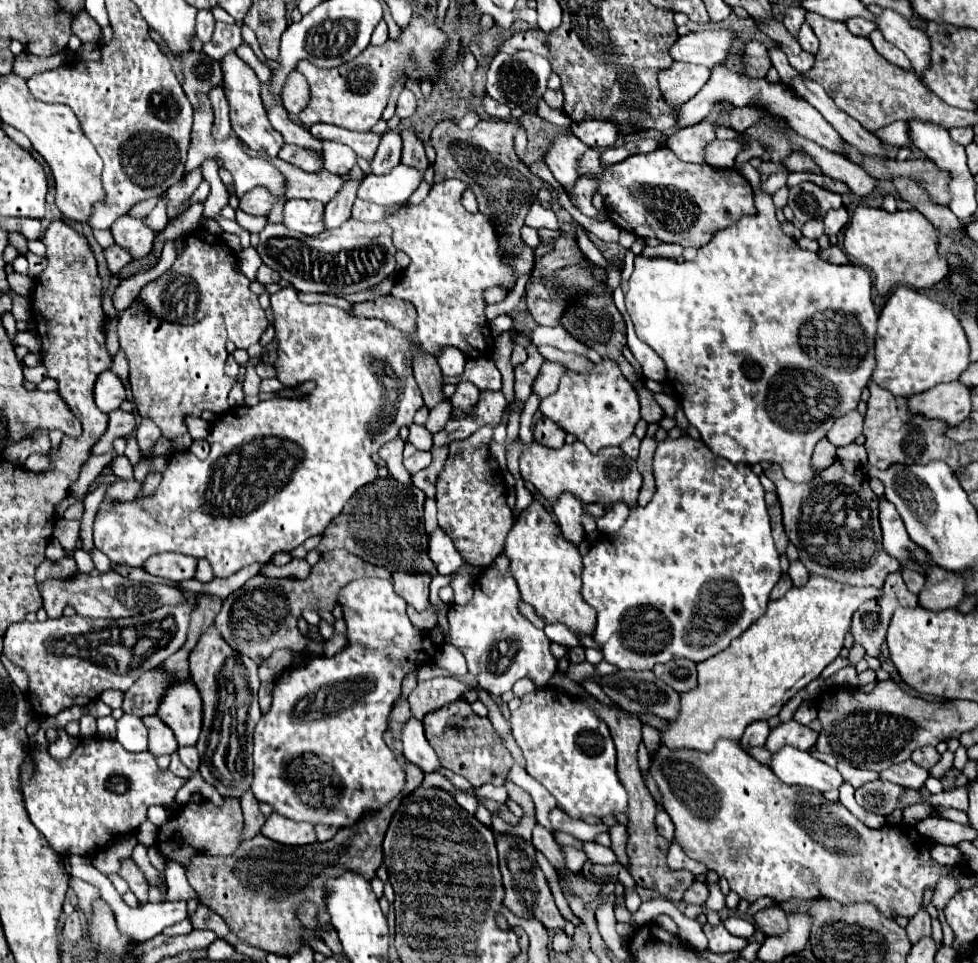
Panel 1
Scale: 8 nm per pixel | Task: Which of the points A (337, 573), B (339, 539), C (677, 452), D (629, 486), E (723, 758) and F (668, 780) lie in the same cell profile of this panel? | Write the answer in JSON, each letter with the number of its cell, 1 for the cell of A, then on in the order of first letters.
{"A":1,"B":2,"C":3,"D":4,"E":5,"F":5}

